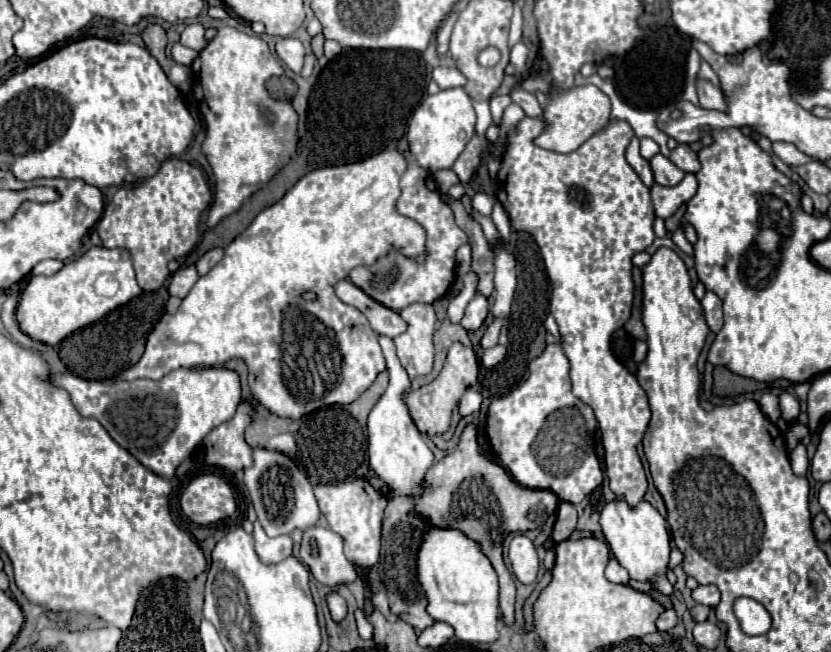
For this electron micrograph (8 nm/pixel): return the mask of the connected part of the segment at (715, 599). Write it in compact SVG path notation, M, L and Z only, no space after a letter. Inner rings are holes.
M698 586L692 590L692 598L706 606L716 606L720 602L720 592L716 586Z

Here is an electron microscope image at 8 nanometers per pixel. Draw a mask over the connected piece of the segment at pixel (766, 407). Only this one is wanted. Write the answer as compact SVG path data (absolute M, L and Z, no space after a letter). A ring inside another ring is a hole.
M766 392L762 394L762 398L758 400L758 406L762 410L762 414L770 420L770 422L776 422L780 418L780 406L778 406L778 396Z

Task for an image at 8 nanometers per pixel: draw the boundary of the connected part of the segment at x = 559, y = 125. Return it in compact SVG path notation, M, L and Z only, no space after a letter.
M594 84L574 86L566 92L550 96L550 104L544 110L544 120L548 128L534 140L538 146L554 152L572 152L584 144L584 138L590 138L608 126L610 118L610 100Z

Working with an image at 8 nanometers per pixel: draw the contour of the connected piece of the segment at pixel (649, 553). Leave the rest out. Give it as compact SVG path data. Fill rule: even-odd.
M612 500L604 506L604 510L600 514L600 526L602 526L604 538L606 538L612 554L630 572L632 580L650 582L664 596L670 596L674 592L674 586L666 578L666 574L670 570L668 568L670 534L666 528L666 520L660 516L660 512L654 506L650 506L646 500L642 500L636 508L628 508L624 500Z

